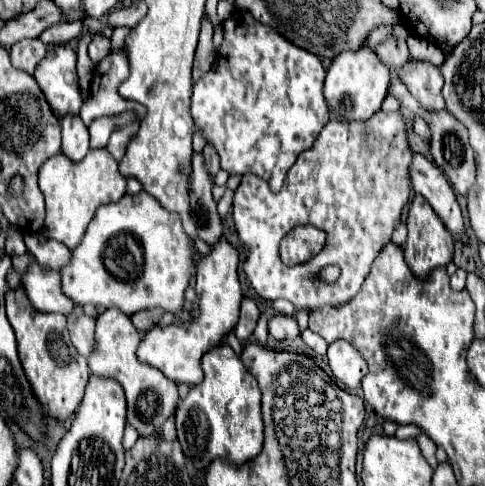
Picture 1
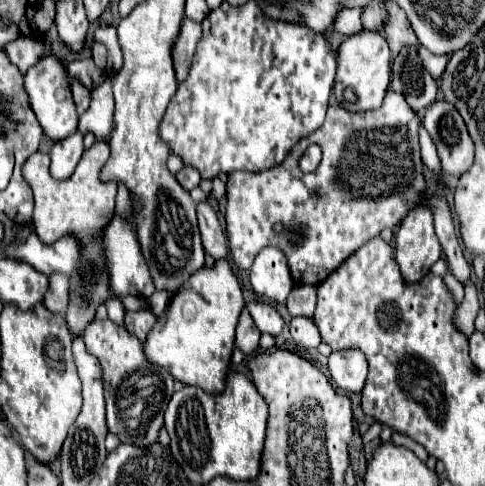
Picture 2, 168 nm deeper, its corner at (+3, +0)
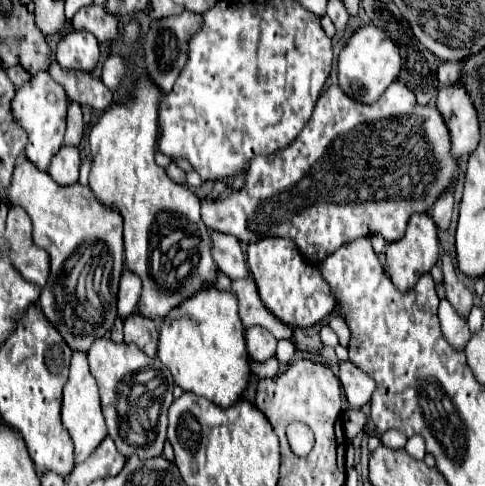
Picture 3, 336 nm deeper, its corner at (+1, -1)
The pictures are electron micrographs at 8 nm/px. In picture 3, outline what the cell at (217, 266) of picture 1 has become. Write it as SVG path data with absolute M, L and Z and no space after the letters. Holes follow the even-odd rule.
M205 287L191 299L183 303L183 307L177 307L169 313L169 321L161 325L159 331L159 359L161 363L171 371L175 385L179 385L183 391L197 393L201 397L207 397L217 407L231 407L237 403L237 399L243 395L251 371L249 371L249 355L245 347L245 327L239 319L237 311L237 299L231 293L221 293L215 287Z

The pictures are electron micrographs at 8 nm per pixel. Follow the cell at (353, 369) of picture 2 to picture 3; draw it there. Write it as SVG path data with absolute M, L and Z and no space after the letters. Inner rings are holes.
M349 361L341 363L339 381L341 381L343 393L345 393L351 409L365 407L375 391L375 381L365 371L361 371L359 367L355 367Z

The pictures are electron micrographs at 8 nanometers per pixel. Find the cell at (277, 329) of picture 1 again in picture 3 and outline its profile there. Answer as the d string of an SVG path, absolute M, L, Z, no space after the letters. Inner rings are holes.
M251 277L241 279L241 281L231 281L229 291L239 301L239 317L245 327L259 325L259 327L265 327L277 341L291 339L293 329L283 325L279 319L275 319L275 315L267 313L267 307L263 305L263 301L259 301L259 293Z

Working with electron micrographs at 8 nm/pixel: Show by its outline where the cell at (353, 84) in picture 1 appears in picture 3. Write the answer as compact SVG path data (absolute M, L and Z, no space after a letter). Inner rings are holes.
M361 25L347 45L341 49L337 59L339 71L339 87L351 95L351 99L359 103L373 103L377 101L383 91L397 79L401 71L401 55L399 47L385 35L383 29L375 25Z

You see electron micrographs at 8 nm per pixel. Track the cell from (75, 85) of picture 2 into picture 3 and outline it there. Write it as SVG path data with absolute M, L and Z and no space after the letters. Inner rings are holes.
M69 103L67 109L67 131L65 131L65 145L77 147L81 137L83 137L83 115L81 115L81 105L79 103Z

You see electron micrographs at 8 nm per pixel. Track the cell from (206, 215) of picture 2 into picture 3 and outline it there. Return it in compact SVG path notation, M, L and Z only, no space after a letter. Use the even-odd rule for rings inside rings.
M211 231L213 237L213 257L219 265L219 269L229 277L229 279L243 279L249 275L245 255L241 251L241 245L235 237L223 235L217 231Z

